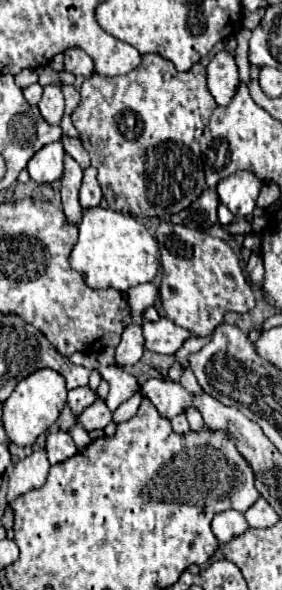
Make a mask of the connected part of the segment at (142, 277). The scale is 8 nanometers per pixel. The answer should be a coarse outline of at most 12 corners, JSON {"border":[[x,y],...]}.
{"border":[[86,209],[70,265],[92,289],[152,281],[156,239],[130,215]]}

